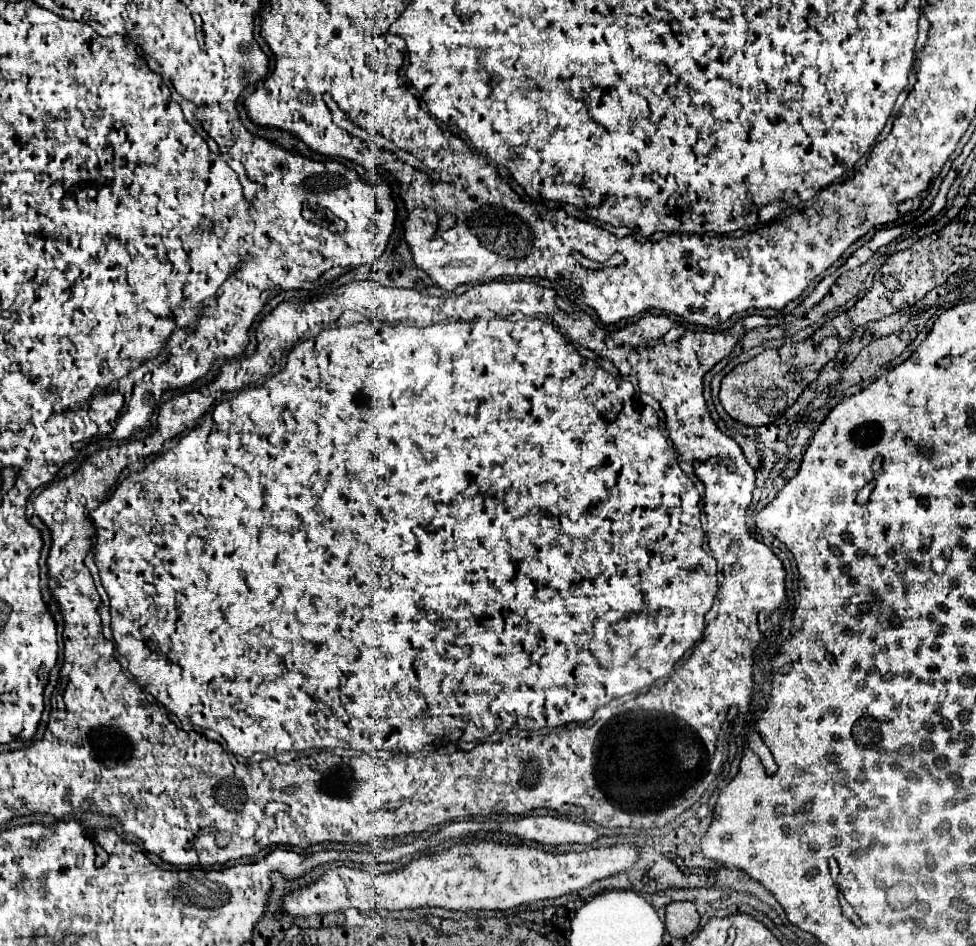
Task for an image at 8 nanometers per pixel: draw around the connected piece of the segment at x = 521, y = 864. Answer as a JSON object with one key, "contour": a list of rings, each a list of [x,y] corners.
{"contour":[[[454,844],[434,856],[412,860],[406,868],[372,876],[356,868],[332,868],[320,880],[304,890],[284,896],[284,908],[290,916],[312,916],[322,912],[344,912],[356,908],[368,910],[416,910],[436,906],[446,910],[510,910],[520,904],[558,898],[590,886],[596,880],[628,870],[638,860],[638,848],[616,844],[612,848],[588,848],[582,852],[542,852],[520,844]]]}

